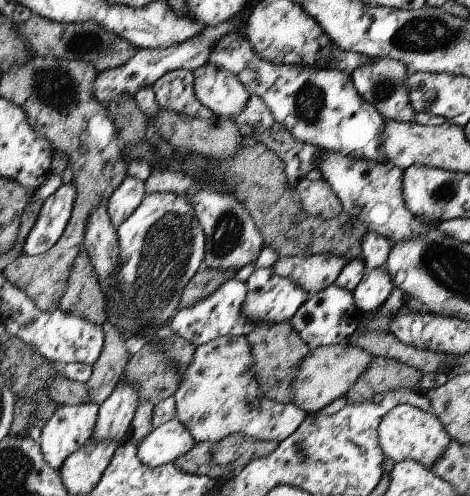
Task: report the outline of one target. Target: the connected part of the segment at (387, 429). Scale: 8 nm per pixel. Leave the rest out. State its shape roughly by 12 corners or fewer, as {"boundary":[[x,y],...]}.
{"boundary":[[399,404],[378,440],[395,464],[430,469],[451,437],[431,410]]}

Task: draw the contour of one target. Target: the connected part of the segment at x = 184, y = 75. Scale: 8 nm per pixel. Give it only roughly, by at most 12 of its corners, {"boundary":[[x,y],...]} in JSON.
{"boundary":[[186,69],[153,84],[159,108],[208,119],[215,114],[194,92]]}

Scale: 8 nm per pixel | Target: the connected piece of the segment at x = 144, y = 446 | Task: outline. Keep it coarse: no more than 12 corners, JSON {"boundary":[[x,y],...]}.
{"boundary":[[174,417],[138,442],[148,468],[174,463],[196,444]]}

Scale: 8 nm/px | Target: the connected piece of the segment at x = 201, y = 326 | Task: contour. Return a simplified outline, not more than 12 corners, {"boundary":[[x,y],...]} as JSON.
{"boundary":[[245,282],[218,292],[170,319],[180,338],[201,345],[247,333]]}

